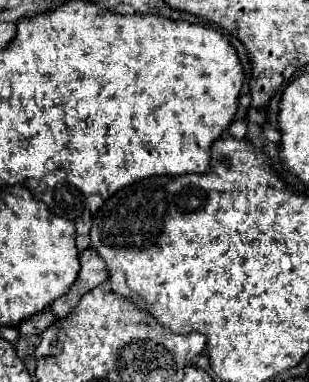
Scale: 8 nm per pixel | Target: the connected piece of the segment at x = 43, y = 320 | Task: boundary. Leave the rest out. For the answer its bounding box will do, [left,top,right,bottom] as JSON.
[17,308,55,336]

